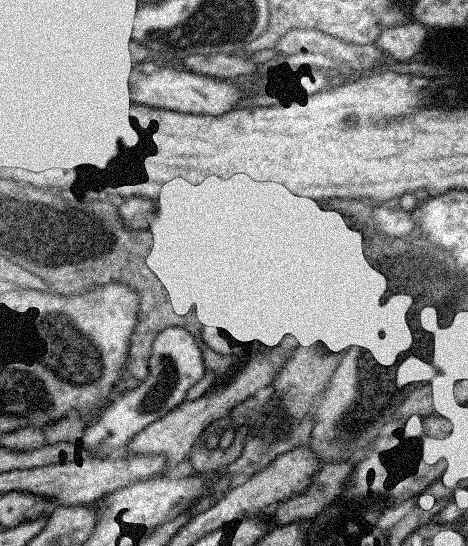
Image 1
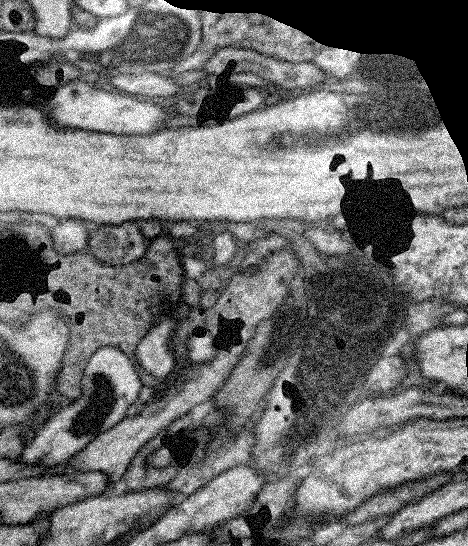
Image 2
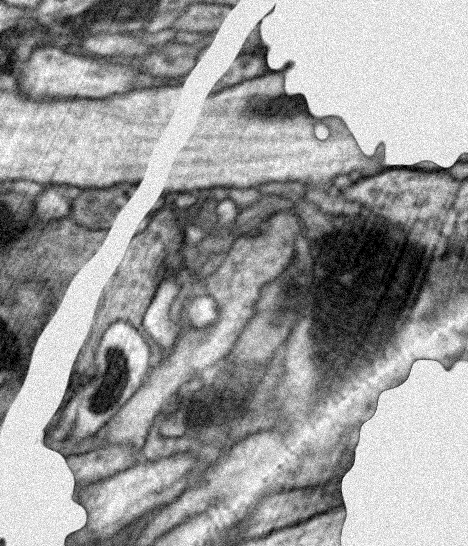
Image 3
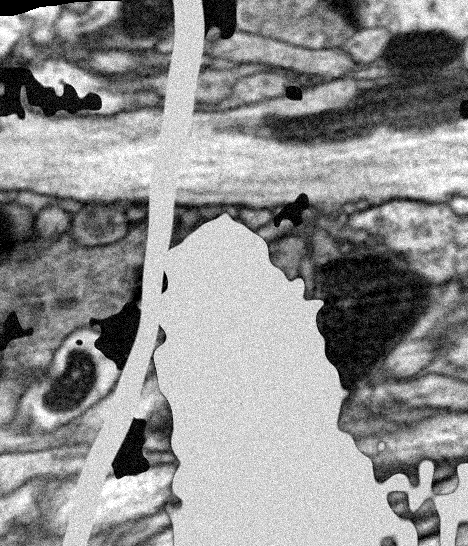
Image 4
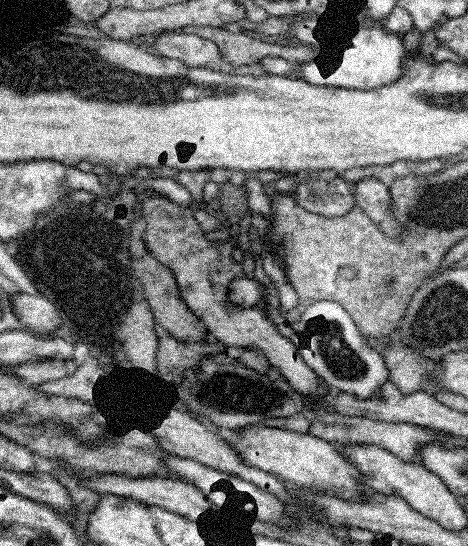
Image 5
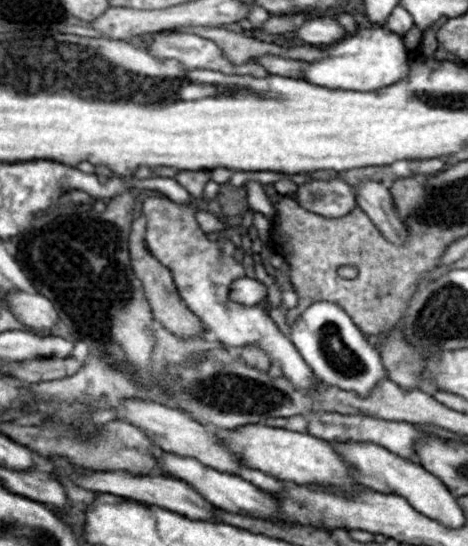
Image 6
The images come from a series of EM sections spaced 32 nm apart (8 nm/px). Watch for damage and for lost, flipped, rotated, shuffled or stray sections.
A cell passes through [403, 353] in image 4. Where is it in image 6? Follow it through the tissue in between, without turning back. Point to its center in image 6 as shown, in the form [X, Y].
[30, 309]

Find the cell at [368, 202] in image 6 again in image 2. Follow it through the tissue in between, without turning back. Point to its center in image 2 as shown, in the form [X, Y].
[71, 236]

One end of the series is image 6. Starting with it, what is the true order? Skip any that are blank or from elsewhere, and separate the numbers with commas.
6, 5, 4, 3, 2, 1

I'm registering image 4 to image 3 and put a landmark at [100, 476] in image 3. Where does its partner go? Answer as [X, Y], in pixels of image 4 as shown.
[56, 477]

